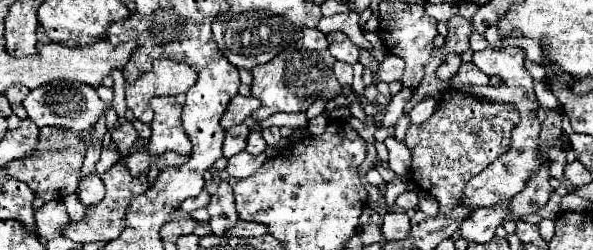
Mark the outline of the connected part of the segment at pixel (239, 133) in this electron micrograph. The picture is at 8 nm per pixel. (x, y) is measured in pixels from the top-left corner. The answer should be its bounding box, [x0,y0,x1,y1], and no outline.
[223,125,249,157]

